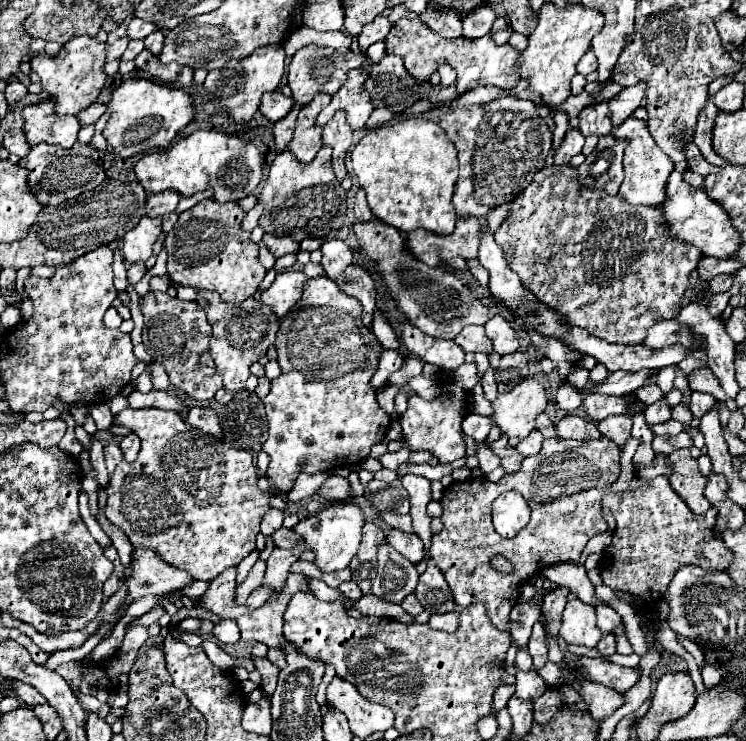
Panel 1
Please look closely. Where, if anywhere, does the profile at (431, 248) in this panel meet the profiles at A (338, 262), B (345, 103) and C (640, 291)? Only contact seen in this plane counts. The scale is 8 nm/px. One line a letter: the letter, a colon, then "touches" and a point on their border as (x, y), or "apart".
A: apart
B: apart
C: touches (505, 218)

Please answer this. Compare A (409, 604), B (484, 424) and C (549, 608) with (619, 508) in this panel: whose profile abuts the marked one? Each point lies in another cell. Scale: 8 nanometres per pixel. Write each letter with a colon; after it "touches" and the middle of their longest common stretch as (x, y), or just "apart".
A: apart
B: apart
C: apart

